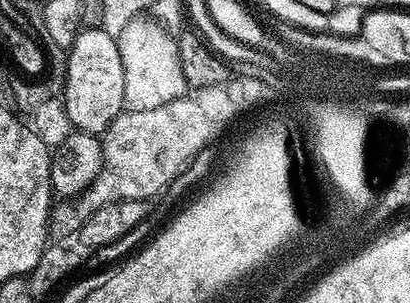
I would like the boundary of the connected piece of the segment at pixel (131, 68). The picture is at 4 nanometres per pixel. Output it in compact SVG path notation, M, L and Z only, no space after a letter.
M135 22L135 26L127 26L120 52L121 64L125 68L125 103L130 109L161 108L188 93L181 56L177 52L175 38L167 35L167 30L166 25L157 28L151 26L151 22Z

